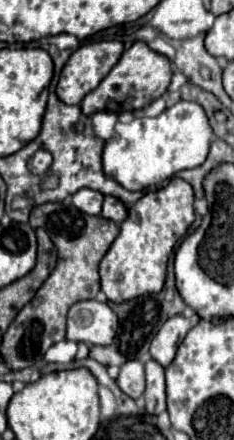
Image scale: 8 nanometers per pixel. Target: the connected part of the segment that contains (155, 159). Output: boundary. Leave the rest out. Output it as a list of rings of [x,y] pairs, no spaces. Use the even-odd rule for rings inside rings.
[[[177,101],[157,117],[135,117],[131,123],[115,123],[115,137],[105,141],[101,153],[103,173],[129,191],[143,191],[171,179],[183,169],[199,167],[213,141],[213,129],[205,109],[195,101]]]

